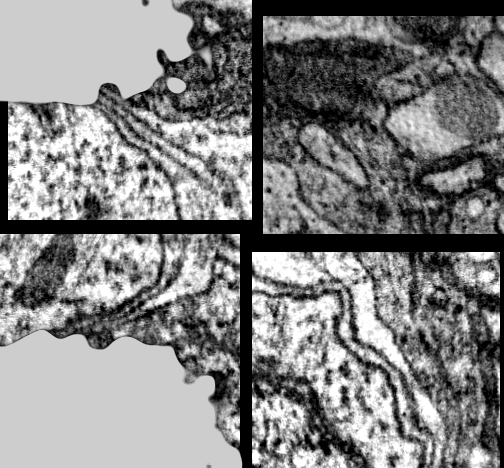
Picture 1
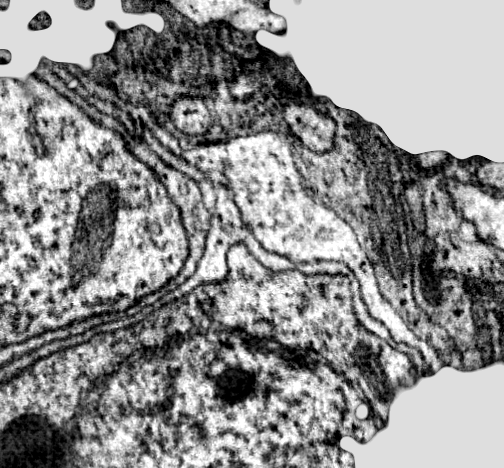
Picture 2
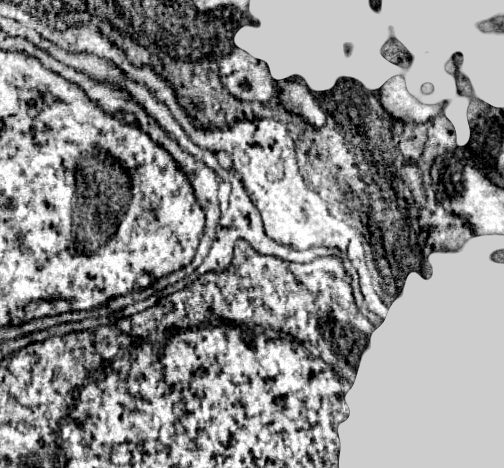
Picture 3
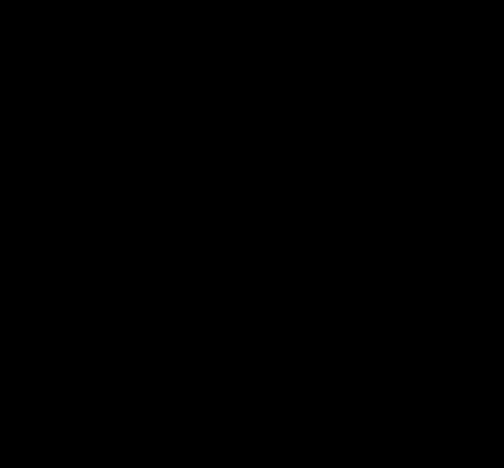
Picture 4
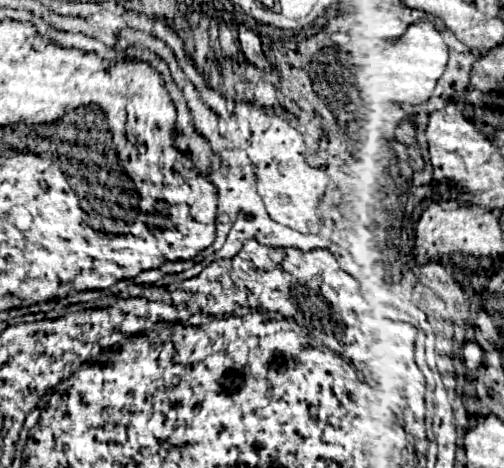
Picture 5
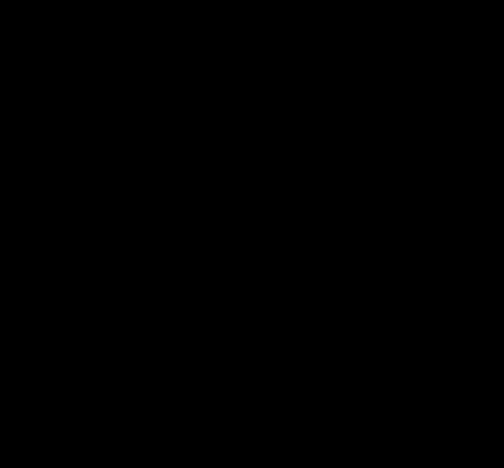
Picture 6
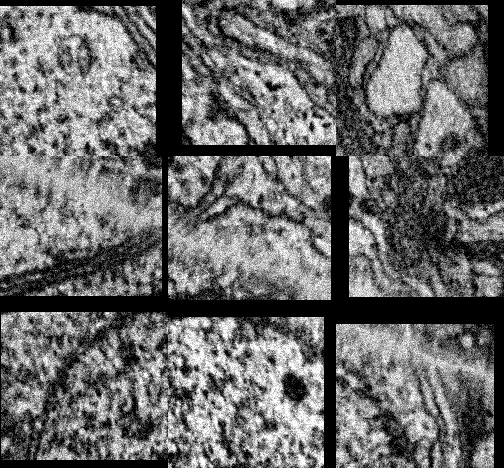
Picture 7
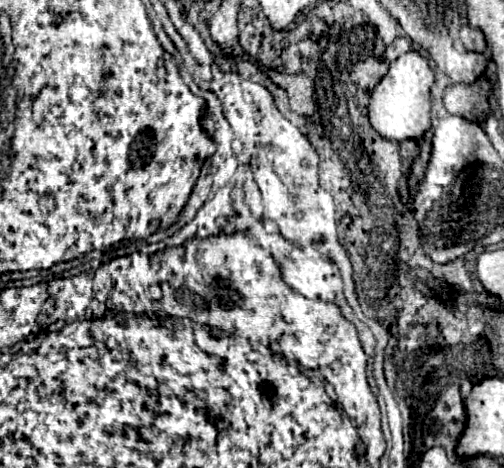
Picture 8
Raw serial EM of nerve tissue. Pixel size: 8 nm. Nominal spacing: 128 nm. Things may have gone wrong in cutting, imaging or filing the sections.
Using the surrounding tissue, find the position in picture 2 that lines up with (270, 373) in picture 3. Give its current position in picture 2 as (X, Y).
(280, 372)

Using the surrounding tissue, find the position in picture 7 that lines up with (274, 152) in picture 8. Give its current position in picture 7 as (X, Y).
(308, 126)

